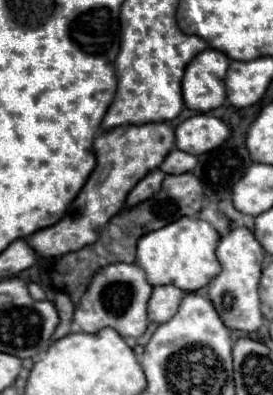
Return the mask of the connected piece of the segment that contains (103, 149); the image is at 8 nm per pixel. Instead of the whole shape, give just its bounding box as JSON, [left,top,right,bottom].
[27,121,175,257]

